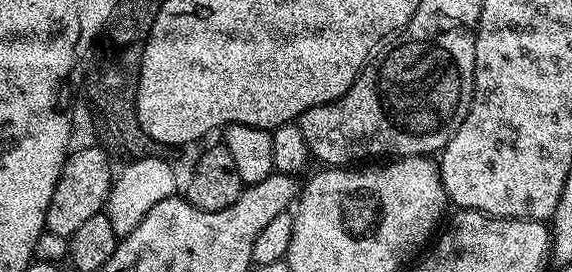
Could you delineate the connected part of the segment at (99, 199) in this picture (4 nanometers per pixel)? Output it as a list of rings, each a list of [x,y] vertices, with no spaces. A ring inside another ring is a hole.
[[[76,147],[64,158],[63,171],[58,175],[54,195],[50,195],[50,207],[46,207],[45,230],[56,237],[67,239],[87,223],[92,216],[98,215],[108,203],[114,168],[108,160],[109,154],[103,148],[80,149]]]

